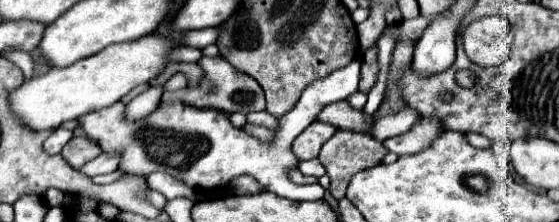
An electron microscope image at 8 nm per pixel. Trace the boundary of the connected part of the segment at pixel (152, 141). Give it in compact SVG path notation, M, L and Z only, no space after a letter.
M354 59L346 67L308 85L292 111L278 117L278 127L274 129L272 141L256 139L254 135L244 133L230 125L228 113L216 109L196 109L182 101L160 103L144 121L126 119L124 105L110 105L100 111L82 115L78 121L84 133L96 141L104 153L118 153L120 167L132 175L148 175L152 171L164 171L174 179L186 183L194 189L214 189L226 187L236 175L252 175L266 191L286 197L292 201L320 201L324 189L314 185L296 185L290 181L288 171L298 165L298 159L292 155L290 145L296 135L300 135L322 111L322 107L346 99L358 89L360 81L360 61Z

